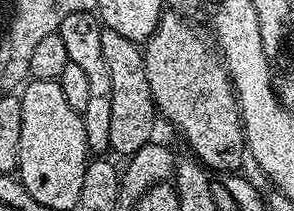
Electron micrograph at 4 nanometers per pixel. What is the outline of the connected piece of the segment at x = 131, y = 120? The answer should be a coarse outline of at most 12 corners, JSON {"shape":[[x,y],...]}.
{"shape":[[101,33],[113,84],[109,148],[123,157],[152,142],[157,108],[143,47]]}

